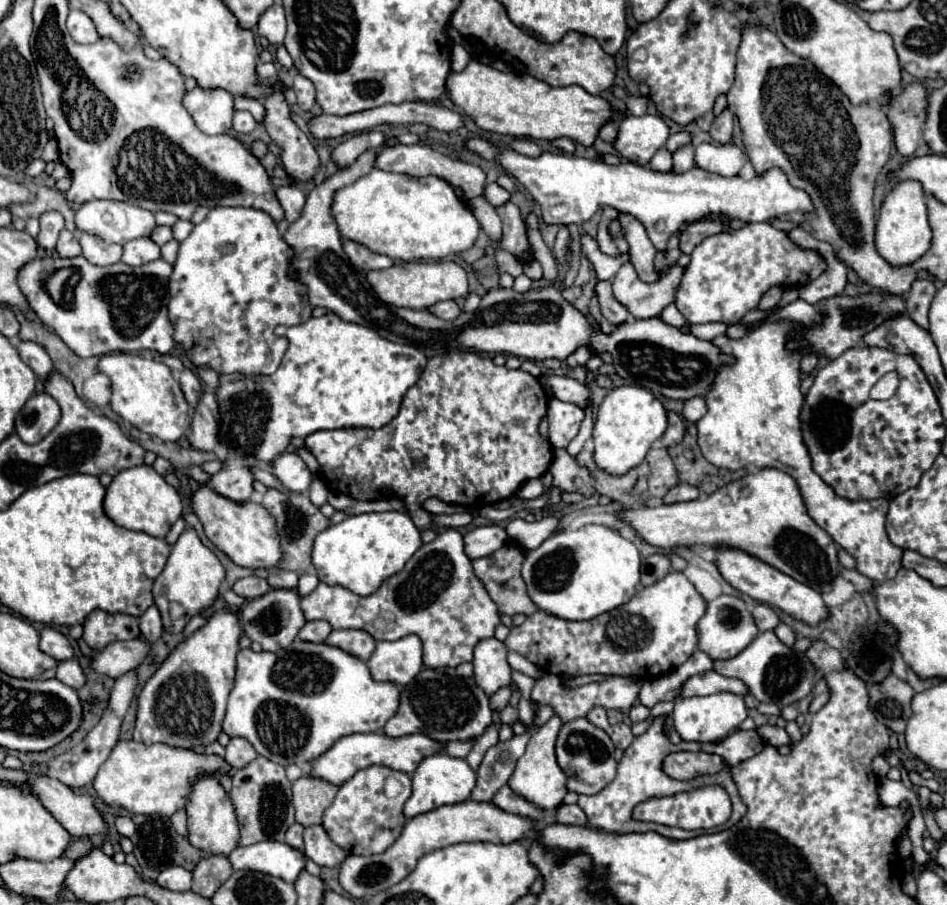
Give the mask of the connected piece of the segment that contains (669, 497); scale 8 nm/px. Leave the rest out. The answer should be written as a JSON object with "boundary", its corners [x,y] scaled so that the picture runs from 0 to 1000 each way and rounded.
{"boundary":[[[717,534],[700,549],[700,554],[702,556],[717,556],[717,554],[732,554],[732,551],[738,551],[738,549],[740,549],[738,538],[732,538],[728,534]]]}

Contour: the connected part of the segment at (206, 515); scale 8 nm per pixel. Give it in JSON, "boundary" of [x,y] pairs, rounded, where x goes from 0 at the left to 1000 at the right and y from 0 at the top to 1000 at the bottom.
{"boundary":[[[212,536],[202,545],[202,560],[210,571],[221,598],[231,609],[235,609],[246,622],[254,627],[273,629],[273,627],[290,627],[293,620],[297,618],[290,576],[276,558],[267,554],[246,556],[246,551],[238,551],[235,547],[227,545],[221,536]]]}

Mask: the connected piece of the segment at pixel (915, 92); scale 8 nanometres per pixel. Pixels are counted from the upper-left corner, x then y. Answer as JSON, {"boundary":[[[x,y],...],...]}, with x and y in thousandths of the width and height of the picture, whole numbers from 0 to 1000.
{"boundary":[[[958,94],[943,105],[937,129],[945,147],[945,160],[951,171],[962,173],[973,156],[973,140],[977,134],[979,101],[970,94]]]}

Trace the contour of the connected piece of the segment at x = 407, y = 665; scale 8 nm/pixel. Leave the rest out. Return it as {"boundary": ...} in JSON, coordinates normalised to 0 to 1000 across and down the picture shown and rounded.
{"boundary":[[[430,702],[419,708],[400,708],[388,735],[396,752],[428,757],[447,737],[445,706],[440,702]]]}

